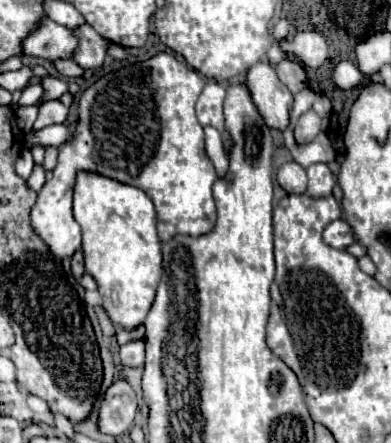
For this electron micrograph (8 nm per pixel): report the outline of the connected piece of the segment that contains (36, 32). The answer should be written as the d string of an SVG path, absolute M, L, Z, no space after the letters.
M42 17L40 23L30 31L22 41L22 53L28 57L44 59L68 59L76 51L78 39L74 33L58 23L52 23L48 17Z

